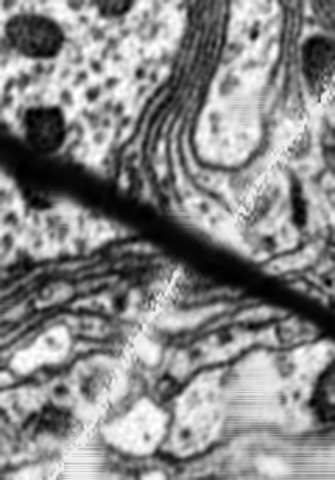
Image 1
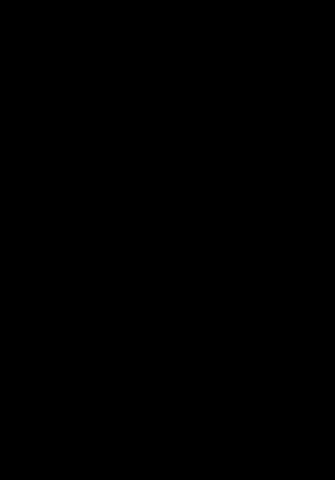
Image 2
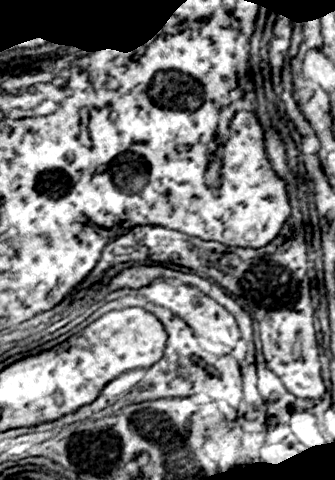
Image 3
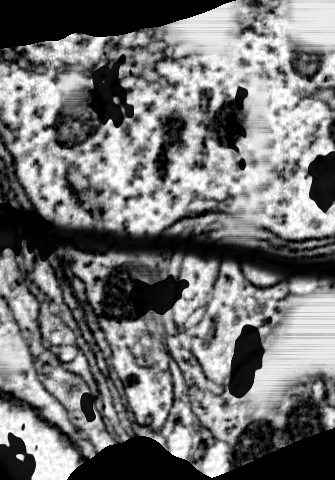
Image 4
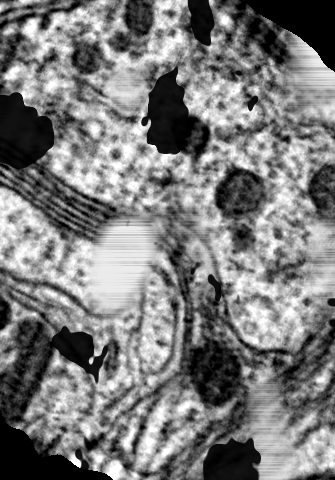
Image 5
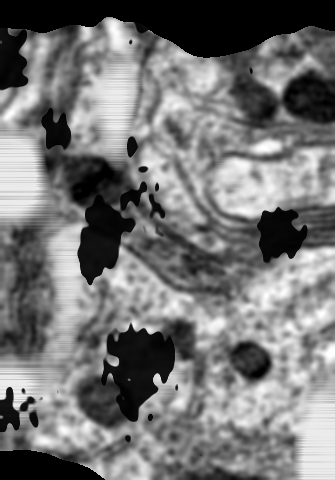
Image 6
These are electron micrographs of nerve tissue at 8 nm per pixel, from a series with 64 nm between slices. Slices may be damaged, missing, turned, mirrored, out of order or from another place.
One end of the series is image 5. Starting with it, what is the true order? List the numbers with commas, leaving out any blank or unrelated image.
5, 3, 6, 4, 1

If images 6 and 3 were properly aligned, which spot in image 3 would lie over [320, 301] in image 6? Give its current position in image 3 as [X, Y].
[9, 264]

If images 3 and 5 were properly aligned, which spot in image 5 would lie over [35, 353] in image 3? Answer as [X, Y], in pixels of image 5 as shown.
[35, 204]

